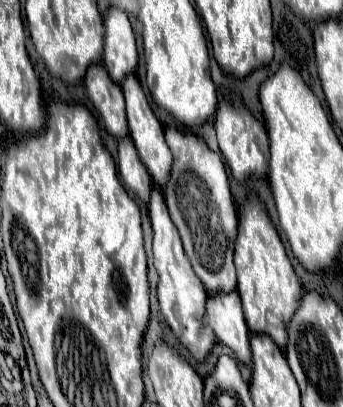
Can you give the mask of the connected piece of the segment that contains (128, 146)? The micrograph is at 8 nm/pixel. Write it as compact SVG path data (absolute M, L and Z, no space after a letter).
M131 137L119 139L119 175L127 189L131 189L143 203L149 201L151 193L151 175L147 173L145 165L139 159L139 153L135 151L135 145Z

